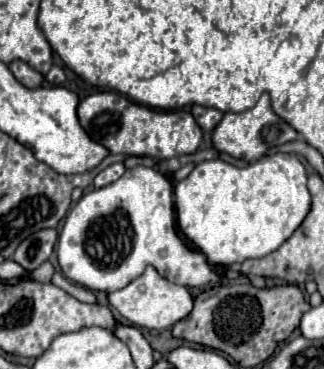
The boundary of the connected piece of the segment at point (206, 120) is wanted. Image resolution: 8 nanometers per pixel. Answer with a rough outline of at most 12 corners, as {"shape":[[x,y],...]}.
{"shape":[[190,108],[202,130],[210,132],[224,116],[216,108]]}

